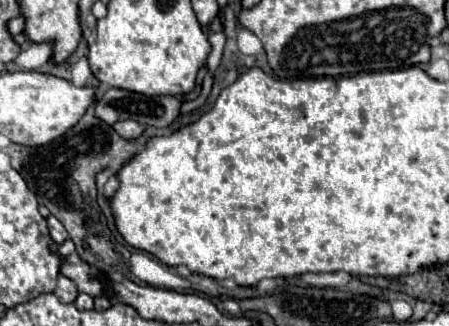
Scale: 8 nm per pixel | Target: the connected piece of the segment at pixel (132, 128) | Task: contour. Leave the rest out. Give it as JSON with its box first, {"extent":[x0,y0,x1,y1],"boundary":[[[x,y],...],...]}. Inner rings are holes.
{"extent":[113,119,145,139],"boundary":[[[131,119],[117,121],[117,123],[113,125],[113,129],[115,129],[121,137],[127,137],[127,139],[135,139],[135,137],[139,137],[139,135],[145,131],[145,127],[143,127],[141,123],[131,121]]]}

